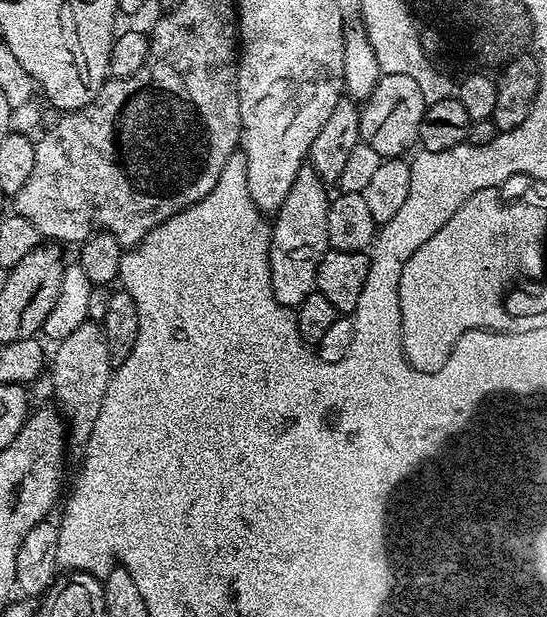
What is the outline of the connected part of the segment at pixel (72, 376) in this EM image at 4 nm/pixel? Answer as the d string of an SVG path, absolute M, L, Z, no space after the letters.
M97 321L84 323L75 329L75 333L71 333L71 337L60 340L56 347L57 352L51 355L53 393L67 415L69 410L72 434L74 431L81 441L85 441L93 431L93 422L95 417L99 417L99 409L103 409L103 397L107 397L107 385L115 370L114 361L109 356L105 328Z

